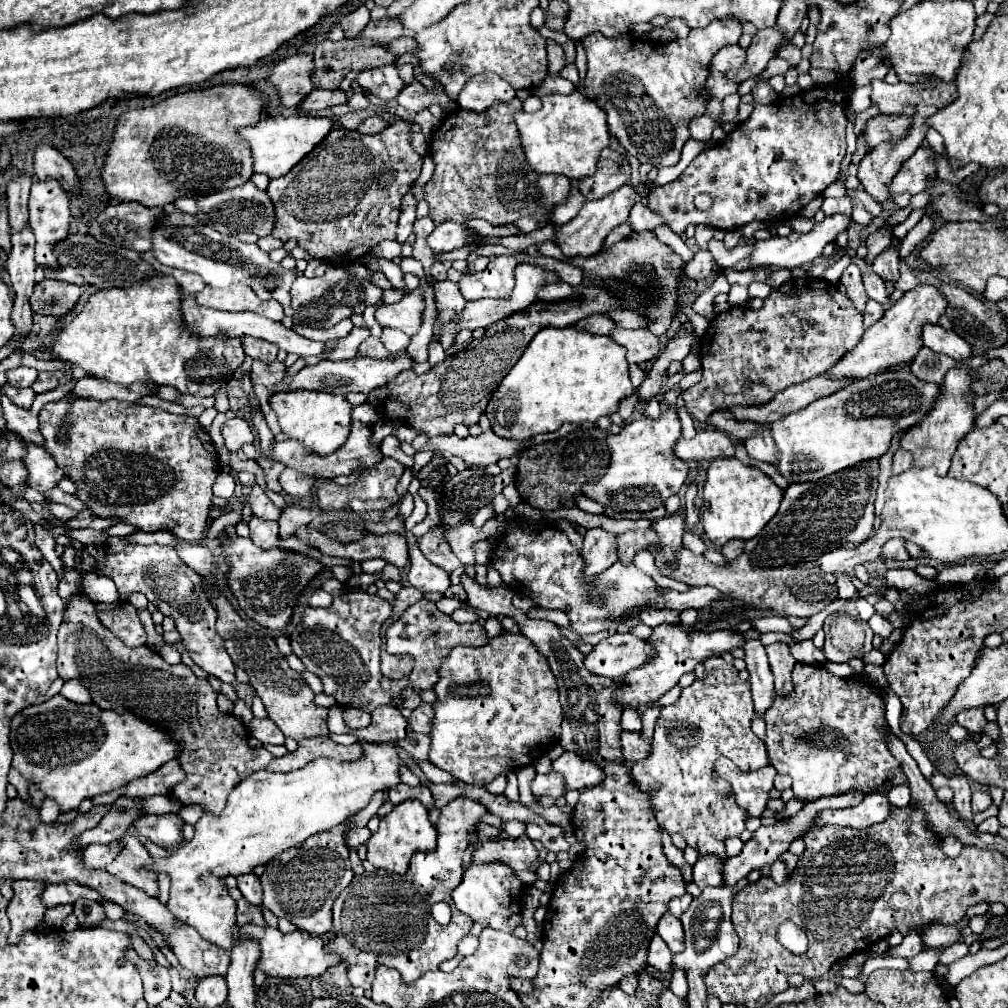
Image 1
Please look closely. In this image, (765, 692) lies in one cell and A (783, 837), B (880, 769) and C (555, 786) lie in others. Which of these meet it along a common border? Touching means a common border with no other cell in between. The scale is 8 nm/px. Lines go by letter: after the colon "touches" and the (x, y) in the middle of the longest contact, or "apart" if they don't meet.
A: apart
B: touches (770, 707)
C: apart

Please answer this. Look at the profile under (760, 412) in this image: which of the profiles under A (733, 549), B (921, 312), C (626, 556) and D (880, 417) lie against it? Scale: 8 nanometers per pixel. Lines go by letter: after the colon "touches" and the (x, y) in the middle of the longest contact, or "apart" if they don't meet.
A: apart
B: touches (839, 378)
C: apart
D: touches (811, 402)

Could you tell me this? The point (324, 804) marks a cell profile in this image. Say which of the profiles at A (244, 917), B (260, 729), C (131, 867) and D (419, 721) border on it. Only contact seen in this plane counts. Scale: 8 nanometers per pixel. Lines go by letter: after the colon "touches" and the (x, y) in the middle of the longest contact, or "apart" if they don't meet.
A: touches (235, 915)
B: apart
C: touches (152, 868)
D: touches (420, 732)

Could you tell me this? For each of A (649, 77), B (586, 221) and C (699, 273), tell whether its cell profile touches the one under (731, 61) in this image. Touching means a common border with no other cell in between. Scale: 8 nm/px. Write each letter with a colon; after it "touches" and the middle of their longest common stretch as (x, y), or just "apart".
A: touches (717, 51)
B: apart
C: apart

